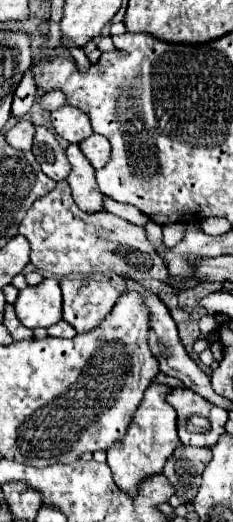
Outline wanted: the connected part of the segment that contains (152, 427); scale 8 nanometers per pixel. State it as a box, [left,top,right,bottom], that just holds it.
[106,383,182,497]

